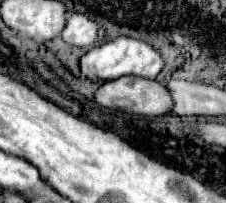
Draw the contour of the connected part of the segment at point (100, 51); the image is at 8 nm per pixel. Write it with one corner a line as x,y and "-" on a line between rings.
117,37
113,41
99,45
99,47
93,47
89,53
85,53
81,57
81,73
85,77
89,77
91,81
99,81
99,83
113,81
123,75
137,75
137,77
155,79
161,73
163,65
165,65
163,55
153,45
133,39
133,37

